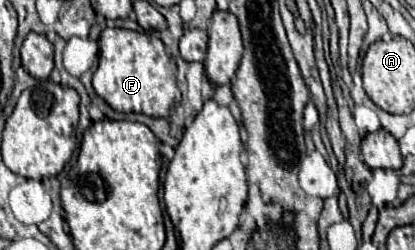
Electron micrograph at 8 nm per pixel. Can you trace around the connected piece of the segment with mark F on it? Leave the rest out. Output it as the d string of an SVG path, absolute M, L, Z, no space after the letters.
M107 27L99 37L99 65L93 73L93 89L115 111L135 111L151 117L167 117L177 103L177 79L173 61L163 41L149 33Z

